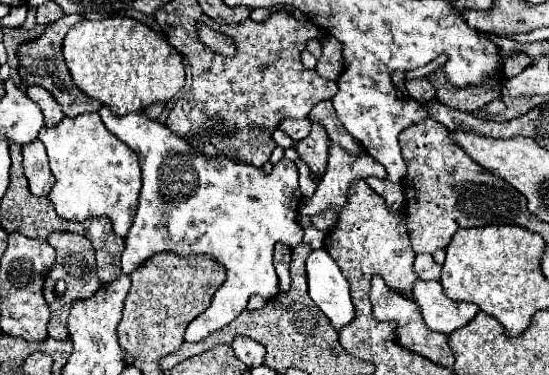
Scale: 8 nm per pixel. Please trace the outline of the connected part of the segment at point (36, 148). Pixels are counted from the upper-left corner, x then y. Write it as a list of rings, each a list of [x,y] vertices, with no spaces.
[[[34,140],[22,148],[24,154],[24,174],[30,184],[30,192],[34,196],[48,196],[56,178],[52,178],[46,148]]]

